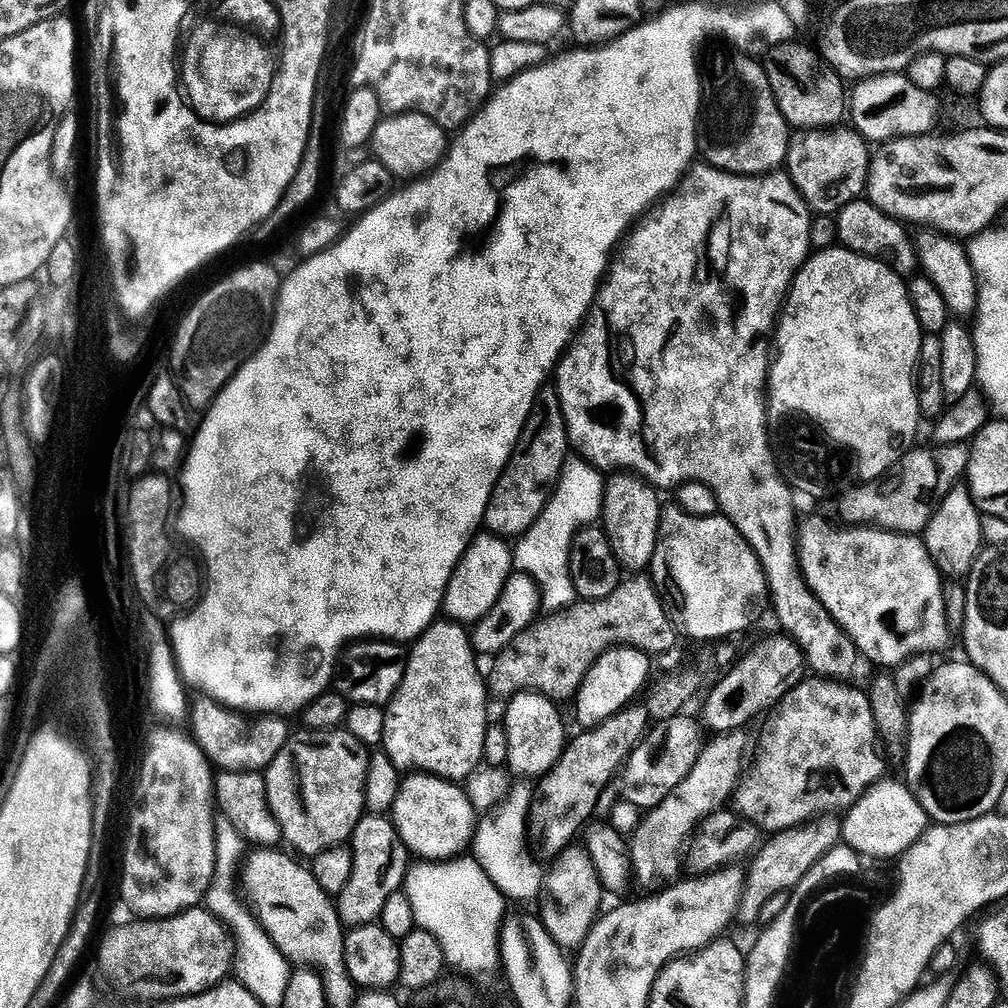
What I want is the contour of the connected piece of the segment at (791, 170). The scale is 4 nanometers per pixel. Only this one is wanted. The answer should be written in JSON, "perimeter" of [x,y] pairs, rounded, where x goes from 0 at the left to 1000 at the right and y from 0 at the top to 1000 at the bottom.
{"perimeter":[[[830,125],[820,129],[798,129],[791,135],[794,136],[780,147],[780,170],[785,175],[788,185],[796,192],[796,196],[802,202],[803,207],[810,214],[829,214],[838,204],[846,202],[858,193],[863,160],[863,143],[852,131],[841,125]]]}

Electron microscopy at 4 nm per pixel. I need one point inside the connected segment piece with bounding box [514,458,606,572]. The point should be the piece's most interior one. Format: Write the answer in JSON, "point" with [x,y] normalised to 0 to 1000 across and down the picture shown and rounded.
{"point":[572,498]}

